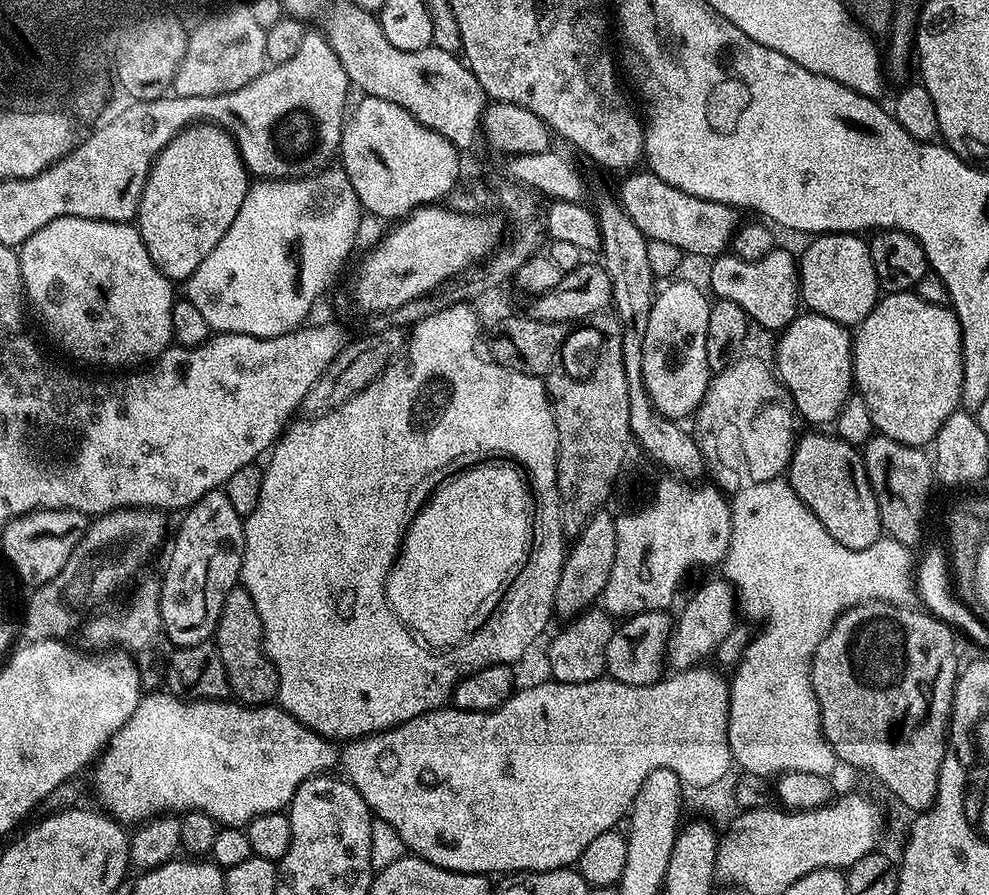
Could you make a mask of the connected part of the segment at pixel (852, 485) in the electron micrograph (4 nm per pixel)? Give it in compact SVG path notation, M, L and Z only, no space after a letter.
M808 430L795 443L792 457L786 471L788 485L802 498L810 509L826 526L830 538L842 542L850 550L866 550L875 540L881 539L882 529L878 502L868 481L864 457L853 445L835 435L823 436L823 431Z

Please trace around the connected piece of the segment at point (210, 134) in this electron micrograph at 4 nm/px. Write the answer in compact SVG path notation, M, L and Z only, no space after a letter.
M201 122L191 124L177 134L169 144L156 155L152 169L142 190L138 227L140 237L158 270L173 282L186 282L202 266L202 258L222 242L222 234L230 230L230 222L242 206L250 187L250 173L240 157L240 151L231 136L217 124Z

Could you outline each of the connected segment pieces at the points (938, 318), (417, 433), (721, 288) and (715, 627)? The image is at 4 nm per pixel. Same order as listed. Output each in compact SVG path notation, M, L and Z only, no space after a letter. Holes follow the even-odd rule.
M911 292L881 295L868 317L855 329L852 341L852 375L858 395L870 409L873 429L894 442L924 448L936 439L942 422L961 407L964 351L960 323L951 307L926 302Z
M468 304L450 306L438 314L426 317L425 320L420 321L419 324L411 329L404 351L392 361L392 364L378 379L370 382L370 386L366 386L366 390L354 394L354 398L350 398L345 404L338 406L334 410L325 412L323 416L303 418L304 420L297 419L276 441L270 455L267 457L267 460L269 460L264 468L262 494L258 494L258 506L254 506L254 510L246 517L244 522L244 557L242 558L242 570L240 571L240 584L250 594L250 598L254 598L254 606L258 606L258 618L262 618L264 652L270 658L272 665L275 666L278 682L280 683L280 691L278 693L279 707L285 708L291 716L298 718L298 722L302 722L319 736L326 736L333 742L359 740L363 737L371 736L374 732L384 732L388 728L396 728L399 724L406 723L410 718L418 718L422 714L434 711L436 708L445 707L451 701L452 691L456 688L456 683L459 680L474 674L478 670L482 670L486 666L494 666L495 664L515 665L515 660L520 660L527 654L528 647L547 630L548 623L554 620L554 594L558 590L558 578L564 565L566 537L560 525L560 495L556 485L558 430L556 429L556 419L552 413L552 401L548 398L548 390L545 381L541 377L515 372L509 368L503 368L500 364L495 364L491 358L485 358L483 355L480 357L476 353L475 346L472 345L472 339L479 332L482 332L481 322L477 319L475 307ZM538 522L546 525L541 532L536 529ZM524 572L528 572L528 576L532 576L532 580L536 580L536 576L540 576L540 588L536 588L536 584L532 584L532 588L528 588L528 592L524 592L524 604L508 604L508 600L512 600L512 588L516 588L516 584L520 584L520 579L523 579ZM385 598L392 600L394 608L398 610L398 614L406 622L410 622L416 630L420 630L430 642L438 644L438 658L437 656L428 656L427 652L421 652L420 648L416 648L412 640L409 640L408 636L405 635L403 628L399 627L396 620L392 618L388 608L385 607Z
M783 246L772 249L766 258L746 262L731 254L721 254L711 261L707 287L716 300L738 302L746 310L749 321L771 330L787 328L802 308L800 298L800 269L795 255L791 256Z
M723 578L704 583L685 604L674 622L672 637L668 639L667 665L673 671L697 667L707 656L711 657L720 642L735 628L738 605L732 584Z

